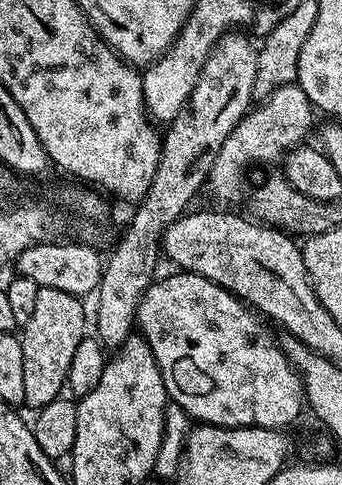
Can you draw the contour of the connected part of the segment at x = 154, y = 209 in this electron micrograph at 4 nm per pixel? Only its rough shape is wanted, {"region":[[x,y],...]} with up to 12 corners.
{"region":[[228,32],[166,127],[149,192],[106,255],[93,330],[133,333],[163,231],[253,106],[256,43]]}

